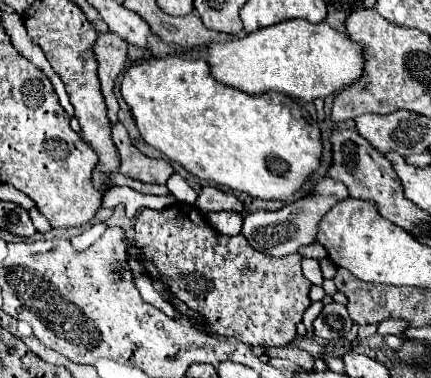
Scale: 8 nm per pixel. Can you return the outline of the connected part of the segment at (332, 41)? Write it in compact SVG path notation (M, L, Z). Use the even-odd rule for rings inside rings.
M305 19L281 21L245 37L233 37L229 41L211 43L211 47L203 47L203 51L195 49L185 53L203 57L211 67L211 75L229 87L253 95L277 91L301 101L333 95L359 79L363 71L361 47L331 29L325 21L317 25Z

